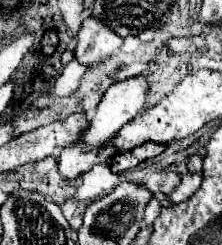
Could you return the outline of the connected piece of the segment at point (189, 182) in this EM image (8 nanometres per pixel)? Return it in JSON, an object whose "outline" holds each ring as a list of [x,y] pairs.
{"outline":[[[186,173],[186,175],[182,175],[182,185],[174,193],[170,193],[168,199],[174,203],[182,203],[182,201],[190,199],[200,189],[200,185],[202,185],[200,173]]]}

